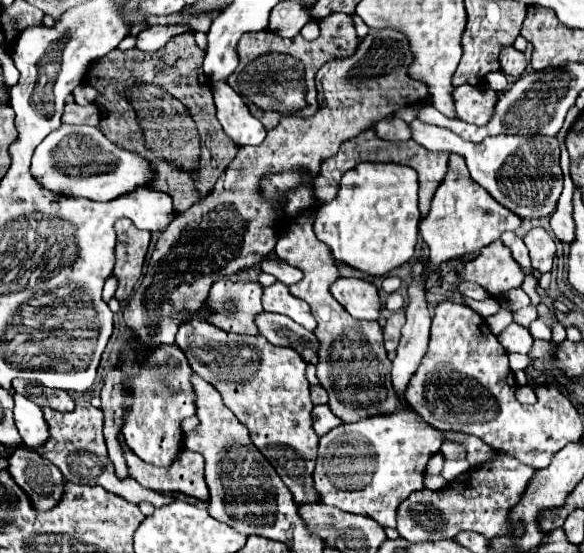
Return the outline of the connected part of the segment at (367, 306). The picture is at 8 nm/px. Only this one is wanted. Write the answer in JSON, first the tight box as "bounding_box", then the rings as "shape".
{"bounding_box":[331,279,381,321],"shape":[[[337,279],[331,285],[333,297],[349,311],[351,317],[377,321],[381,315],[381,301],[373,281],[369,279]]]}

